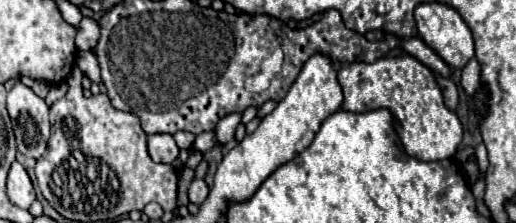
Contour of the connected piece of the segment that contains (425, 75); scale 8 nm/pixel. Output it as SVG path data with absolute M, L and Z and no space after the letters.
M412 55L378 59L374 63L350 63L338 71L338 81L344 91L342 109L362 113L388 109L394 115L404 151L422 161L440 161L456 153L462 141L462 123L456 113L444 105L442 89L434 73Z

